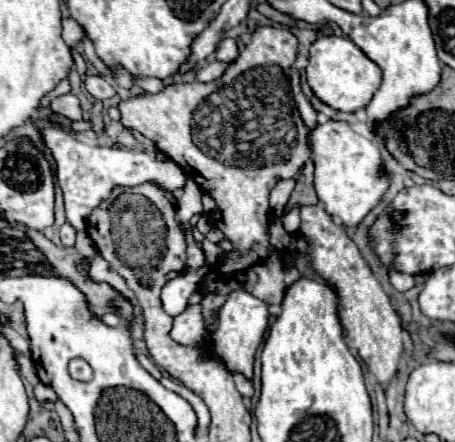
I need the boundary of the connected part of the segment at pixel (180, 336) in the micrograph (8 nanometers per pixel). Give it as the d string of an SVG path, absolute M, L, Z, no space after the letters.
M193 292L185 312L173 320L173 328L169 334L181 346L205 346L207 344L207 330L201 318L199 300L201 300L199 292Z

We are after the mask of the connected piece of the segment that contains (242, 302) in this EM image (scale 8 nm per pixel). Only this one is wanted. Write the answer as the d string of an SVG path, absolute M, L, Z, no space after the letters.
M237 290L231 292L227 302L223 304L221 312L219 312L219 326L217 332L211 334L211 350L215 356L219 356L219 360L225 364L225 368L231 374L243 374L245 378L253 378L253 358L255 352L259 348L259 344L263 342L265 330L269 324L269 312L267 312L267 304L261 302L259 298Z

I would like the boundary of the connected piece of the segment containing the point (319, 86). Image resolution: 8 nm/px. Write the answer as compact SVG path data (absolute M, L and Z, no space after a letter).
M321 36L311 44L307 82L315 96L341 112L365 108L381 84L381 68L365 56L365 52L347 36Z

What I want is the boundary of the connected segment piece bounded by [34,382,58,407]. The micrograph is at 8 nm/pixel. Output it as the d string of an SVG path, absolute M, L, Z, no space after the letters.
M42 382L34 387L34 395L42 407L45 401L55 402L58 399L53 389Z

